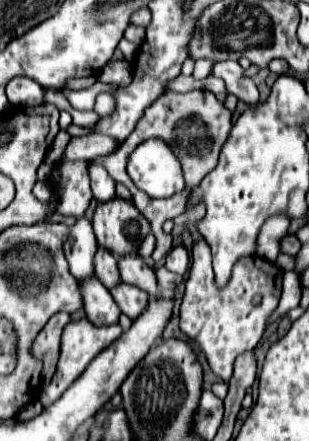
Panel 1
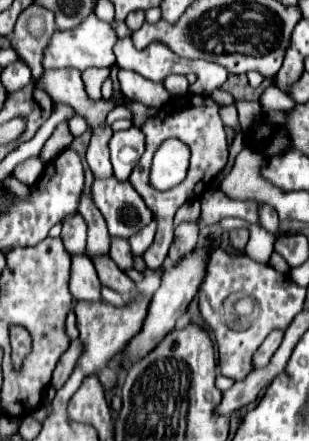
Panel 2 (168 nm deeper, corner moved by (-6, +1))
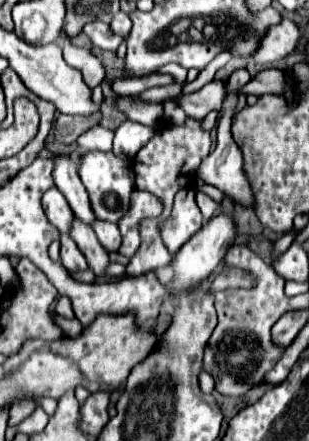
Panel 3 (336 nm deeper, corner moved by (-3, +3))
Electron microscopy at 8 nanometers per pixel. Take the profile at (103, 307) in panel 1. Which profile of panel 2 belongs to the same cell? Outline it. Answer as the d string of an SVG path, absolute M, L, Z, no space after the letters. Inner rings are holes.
M72 257L70 293L76 301L102 301L102 283L94 263L84 257Z

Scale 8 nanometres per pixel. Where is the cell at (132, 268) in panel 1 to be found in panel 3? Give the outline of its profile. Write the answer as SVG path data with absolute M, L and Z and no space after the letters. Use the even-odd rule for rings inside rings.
M95 219L95 221L91 223L91 227L93 227L99 243L105 247L105 251L117 251L117 247L121 245L121 235L119 235L115 223Z

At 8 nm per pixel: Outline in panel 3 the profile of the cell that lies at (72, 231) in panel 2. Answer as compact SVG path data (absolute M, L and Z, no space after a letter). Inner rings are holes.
M51 187L49 191L43 193L43 211L47 215L47 219L59 229L59 233L69 233L69 223L73 221L73 211L71 207L65 203L65 197L61 195L61 191L57 191L57 187Z

